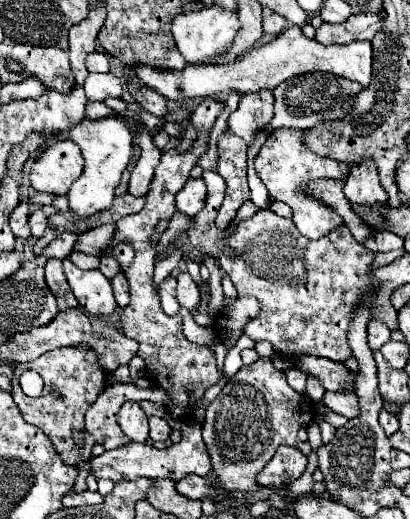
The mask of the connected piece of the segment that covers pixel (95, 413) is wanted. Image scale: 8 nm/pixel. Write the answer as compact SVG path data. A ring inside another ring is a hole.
M133 383L127 385L109 385L107 391L103 391L93 407L89 407L85 415L85 431L95 437L97 443L101 443L105 449L115 449L129 443L129 437L125 437L117 423L117 413L125 401L155 401L155 403L169 403L167 391L161 391L157 387L139 389Z

